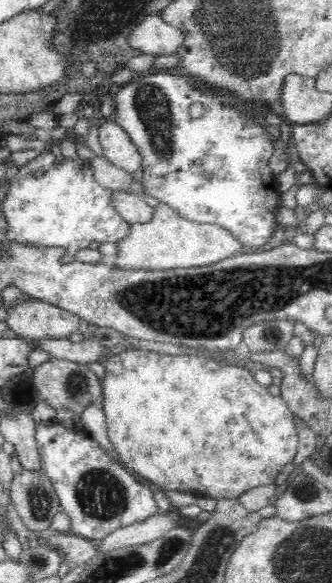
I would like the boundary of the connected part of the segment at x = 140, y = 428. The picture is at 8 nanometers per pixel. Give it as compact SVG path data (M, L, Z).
M126 350L118 356L109 357L104 361L105 373L101 378L104 396L103 411L107 424L107 436L114 446L122 466L147 482L153 488L168 491L191 493L197 497L212 499L237 499L248 489L260 485L274 484L284 465L292 462L297 452L297 431L295 415L288 410L281 397L274 397L269 386L258 384L250 370L244 367L227 365L204 356L160 355L150 351Z

